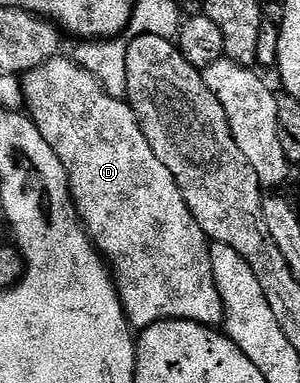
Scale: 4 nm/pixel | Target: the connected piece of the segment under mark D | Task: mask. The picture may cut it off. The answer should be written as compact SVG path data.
M65 58L48 59L43 61L43 65L25 72L21 79L23 103L26 108L29 106L27 114L39 129L39 133L43 133L43 141L47 141L47 145L51 145L51 149L55 149L55 157L59 157L63 169L69 174L69 192L73 195L73 203L77 207L77 213L80 215L82 223L85 224L90 239L93 240L93 246L101 252L111 268L113 281L117 284L117 295L121 298L125 316L129 318L130 328L144 329L168 319L186 319L212 328L224 324L225 306L219 297L219 289L215 285L215 277L211 269L210 240L205 238L203 229L199 229L199 221L195 221L191 209L187 209L187 201L183 201L183 193L179 193L179 185L175 185L175 177L171 173L171 169L167 169L167 165L163 165L163 161L159 161L159 157L155 157L147 137L143 137L143 129L137 124L135 113L130 109L128 102L107 93L95 76L84 71L72 58Z

